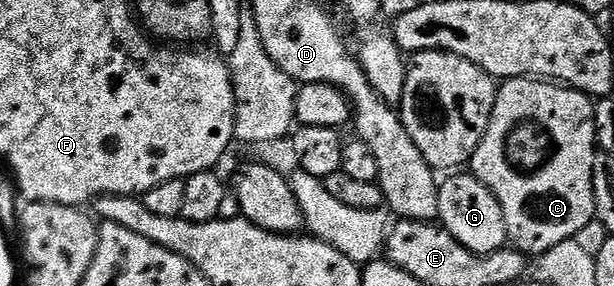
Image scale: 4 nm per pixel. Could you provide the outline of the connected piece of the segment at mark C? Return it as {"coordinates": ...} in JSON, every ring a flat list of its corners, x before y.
{"coordinates":[[513,78,505,80,498,88,496,105,486,130,486,136,474,150,474,157,468,167,475,177,498,198,500,209,504,213,506,234,509,242,527,257,537,257,551,251,556,245,569,243,591,222,595,222,594,214,594,160,596,158,596,140,594,138,594,105,595,100,576,88,555,81,543,81,541,78]]}

